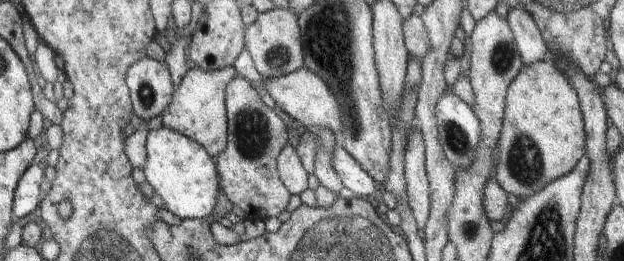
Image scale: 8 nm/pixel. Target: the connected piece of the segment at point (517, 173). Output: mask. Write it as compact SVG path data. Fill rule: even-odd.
M549 58L524 64L506 92L494 177L508 195L536 195L554 179L570 173L585 156L585 137L579 97L564 72Z

